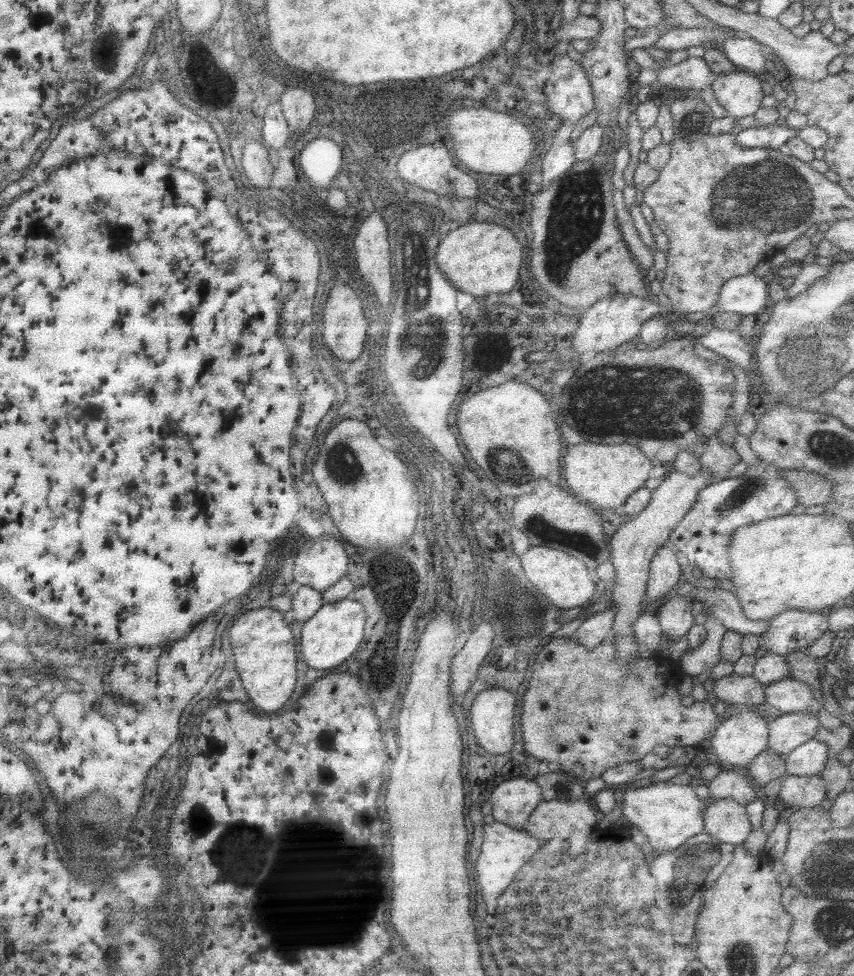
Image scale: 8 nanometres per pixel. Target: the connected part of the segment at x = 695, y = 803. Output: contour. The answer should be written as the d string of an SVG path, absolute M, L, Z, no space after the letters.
M647 781L634 790L627 789L622 796L620 816L645 836L655 855L675 851L684 840L702 832L702 814L707 801L699 799L689 784Z

